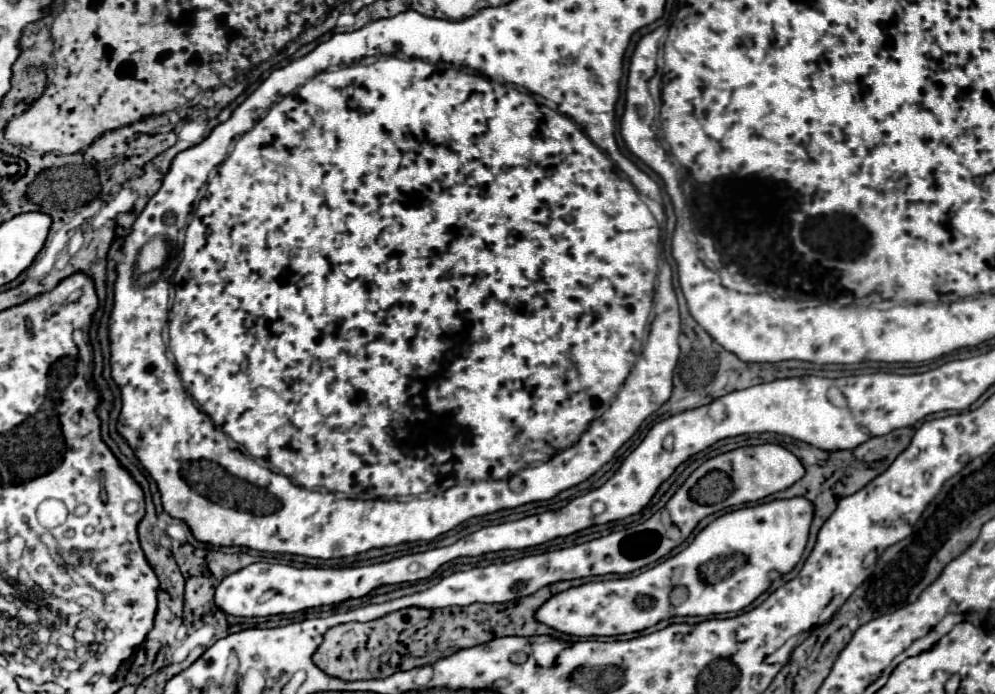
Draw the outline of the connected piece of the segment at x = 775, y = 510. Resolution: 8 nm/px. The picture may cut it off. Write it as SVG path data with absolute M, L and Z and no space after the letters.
M795 496L789 500L773 500L773 502L727 512L717 520L713 520L709 526L705 526L685 550L667 558L665 562L659 562L657 566L631 578L587 582L563 590L537 608L535 620L557 632L589 638L589 636L619 636L619 634L641 632L673 616L711 616L711 614L739 612L769 588L771 570L787 574L795 568L795 564L801 560L801 554L805 550L813 514L815 514L815 506L803 496Z

